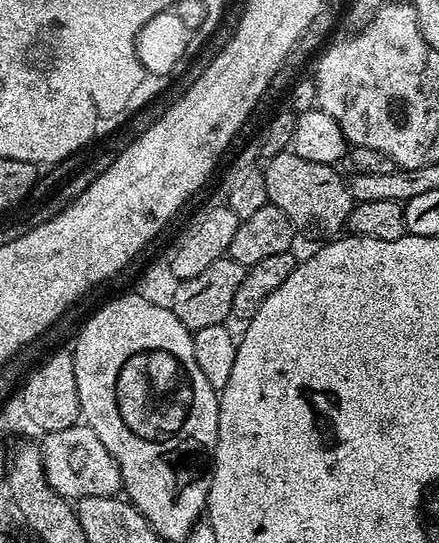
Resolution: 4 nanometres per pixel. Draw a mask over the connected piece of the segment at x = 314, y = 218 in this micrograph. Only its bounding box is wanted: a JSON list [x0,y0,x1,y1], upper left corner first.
[262,149,354,241]

